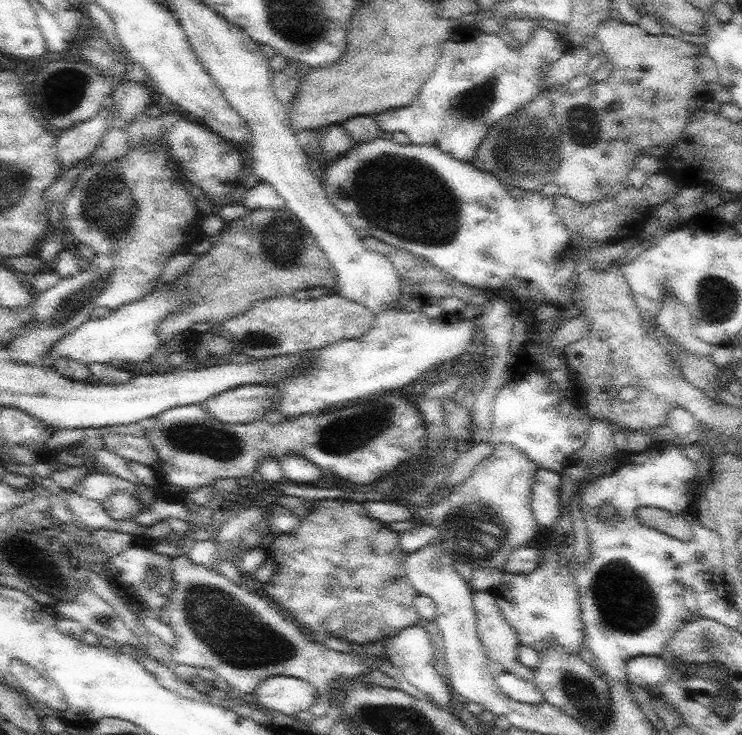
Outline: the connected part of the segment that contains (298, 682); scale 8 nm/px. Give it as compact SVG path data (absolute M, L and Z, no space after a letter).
M276 675L256 687L254 698L264 709L294 716L297 712L312 708L318 698L318 691L311 682L303 678Z

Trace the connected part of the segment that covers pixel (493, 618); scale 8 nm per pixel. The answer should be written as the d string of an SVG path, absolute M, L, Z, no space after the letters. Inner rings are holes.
M474 590L474 606L477 631L492 666L500 663L506 672L532 681L535 669L519 661L518 648L521 642L518 633L501 613L497 596L491 590Z

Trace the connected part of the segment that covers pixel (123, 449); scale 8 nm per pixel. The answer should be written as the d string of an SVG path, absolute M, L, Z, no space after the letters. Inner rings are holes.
M110 432L104 436L104 449L119 455L126 460L135 460L154 468L157 465L158 453L152 447L150 439L145 437L138 438L132 434L126 436L118 435L116 432Z

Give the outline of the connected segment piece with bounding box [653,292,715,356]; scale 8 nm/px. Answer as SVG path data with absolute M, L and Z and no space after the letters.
M667 292L653 327L663 330L683 352L711 356L713 344L697 336L690 309L673 292Z

